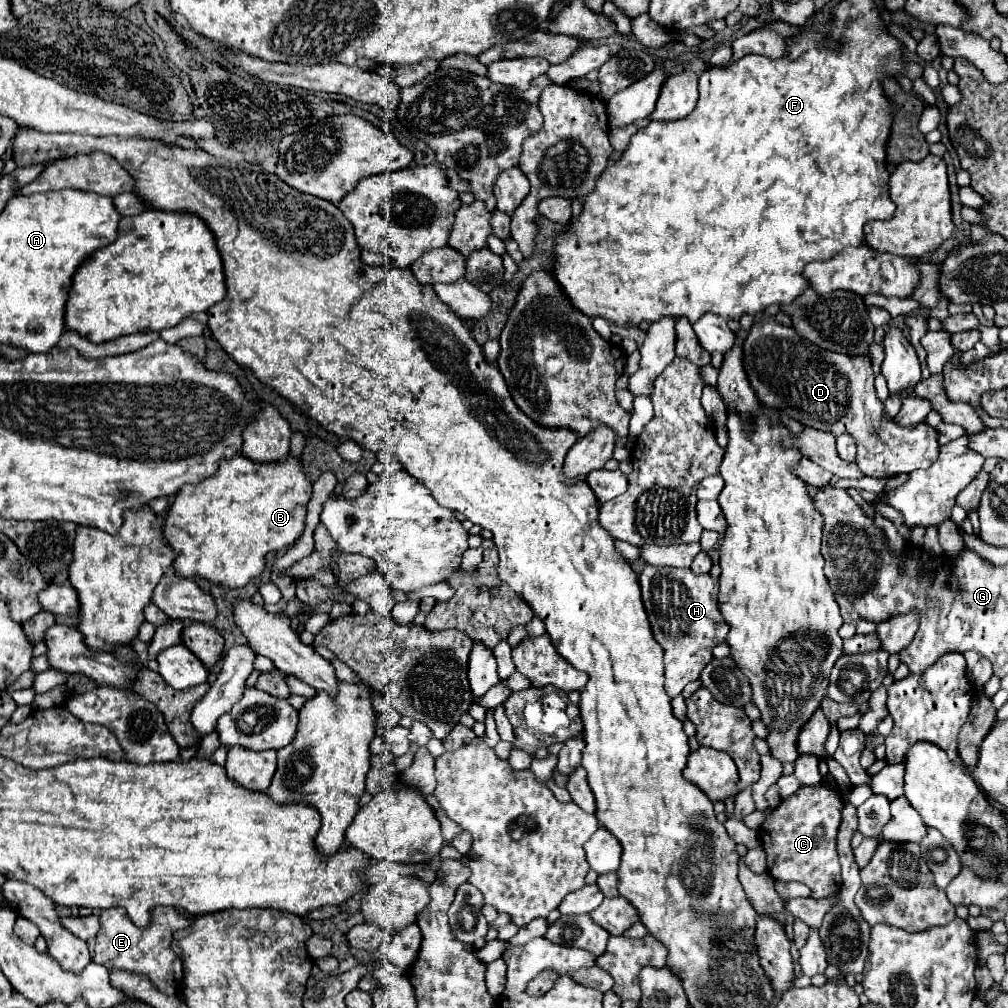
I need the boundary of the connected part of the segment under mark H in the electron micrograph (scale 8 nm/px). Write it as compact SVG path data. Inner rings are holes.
M644 565L638 581L654 639L664 649L664 687L670 697L676 697L690 681L700 677L702 669L712 661L712 649L728 635L728 623L718 609L718 583L708 573L694 575L690 569L654 565Z

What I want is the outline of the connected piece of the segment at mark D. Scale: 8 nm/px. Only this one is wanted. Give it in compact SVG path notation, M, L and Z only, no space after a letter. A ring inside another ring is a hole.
M758 317L744 339L744 367L760 403L780 409L784 415L806 427L828 431L836 437L842 433L852 435L857 445L856 464L865 476L888 479L900 473L928 469L940 457L940 433L934 427L924 421L916 425L902 425L896 419L886 419L884 401L876 395L872 361L868 355L842 355L820 349L818 345L802 339L792 327L776 323L774 317Z

